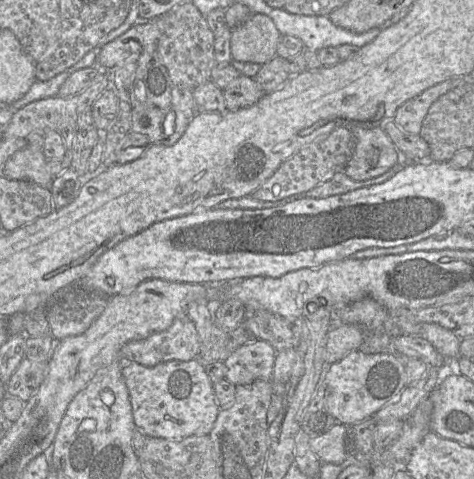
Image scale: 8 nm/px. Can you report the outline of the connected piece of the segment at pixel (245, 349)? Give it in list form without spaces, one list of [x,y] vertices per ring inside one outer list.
[[[263,340],[238,347],[226,360],[225,379],[234,385],[247,385],[256,380],[271,381],[276,350]]]

